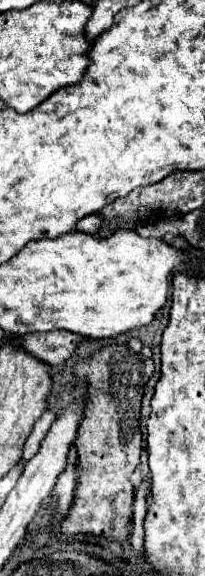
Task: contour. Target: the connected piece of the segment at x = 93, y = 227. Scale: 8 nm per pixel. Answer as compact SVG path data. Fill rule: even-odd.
M92 213L92 215L86 215L84 219L80 219L76 223L76 229L82 233L88 233L88 235L96 235L100 231L102 223L104 223L104 219L100 219L98 213Z

